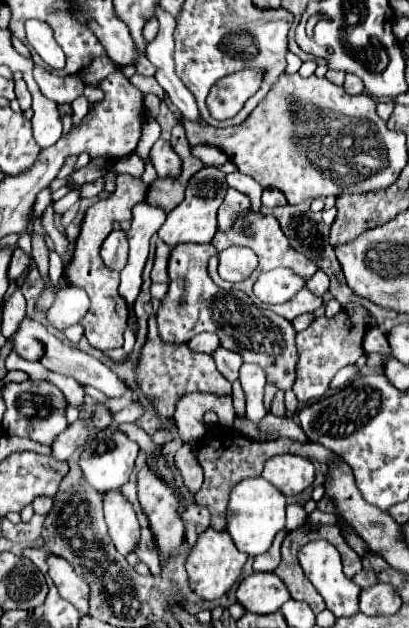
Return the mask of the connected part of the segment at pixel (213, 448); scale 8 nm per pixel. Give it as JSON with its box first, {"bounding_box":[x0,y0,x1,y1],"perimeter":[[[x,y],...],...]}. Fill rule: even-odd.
{"bounding_box":[194,425,330,531],"perimeter":[[[222,425],[210,427],[204,433],[204,439],[200,441],[198,449],[196,449],[196,459],[200,463],[200,467],[204,469],[204,485],[202,489],[194,495],[196,505],[206,507],[210,511],[210,527],[214,531],[224,531],[226,529],[226,505],[228,505],[228,493],[232,489],[232,485],[244,477],[258,477],[262,473],[264,461],[268,457],[274,455],[282,455],[282,453],[294,453],[294,455],[302,455],[302,457],[316,457],[320,463],[324,463],[324,457],[328,457],[330,451],[326,451],[322,445],[316,443],[300,443],[300,441],[292,441],[292,439],[276,439],[270,443],[260,443],[260,441],[252,441],[250,437],[238,433],[236,429],[226,429]]]}

